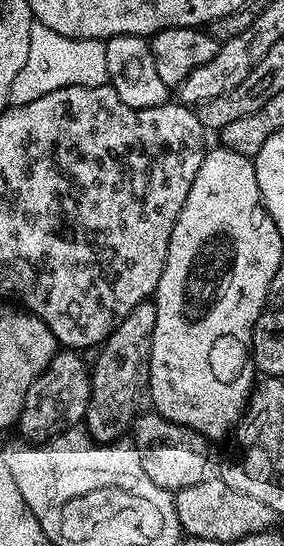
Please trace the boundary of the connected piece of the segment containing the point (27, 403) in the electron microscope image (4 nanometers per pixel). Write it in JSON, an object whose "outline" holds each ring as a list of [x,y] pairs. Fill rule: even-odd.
{"outline":[[[73,349],[58,350],[45,371],[33,382],[31,389],[27,389],[19,420],[19,428],[21,427],[22,433],[25,434],[22,436],[26,440],[48,441],[70,422],[69,418],[77,421],[84,416],[85,409],[89,406],[91,371],[87,363],[77,355],[80,354]]]}

